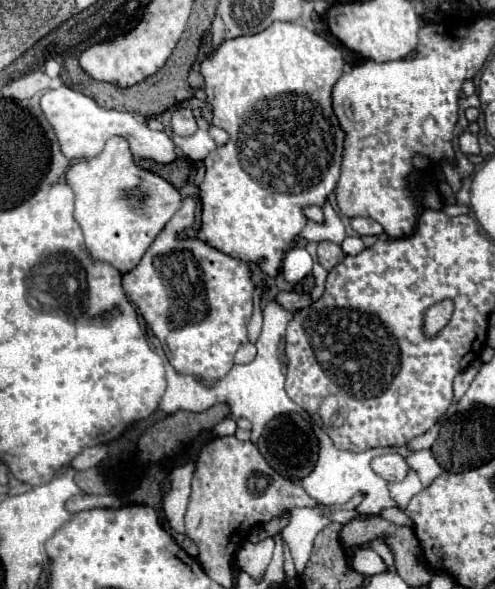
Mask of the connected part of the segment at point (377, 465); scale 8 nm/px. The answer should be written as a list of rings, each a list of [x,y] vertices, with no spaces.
[[[398,453],[374,457],[372,463],[370,463],[370,467],[372,467],[374,473],[378,473],[386,481],[400,481],[410,471],[408,465],[406,465],[406,461],[404,461],[404,457],[398,455]]]

